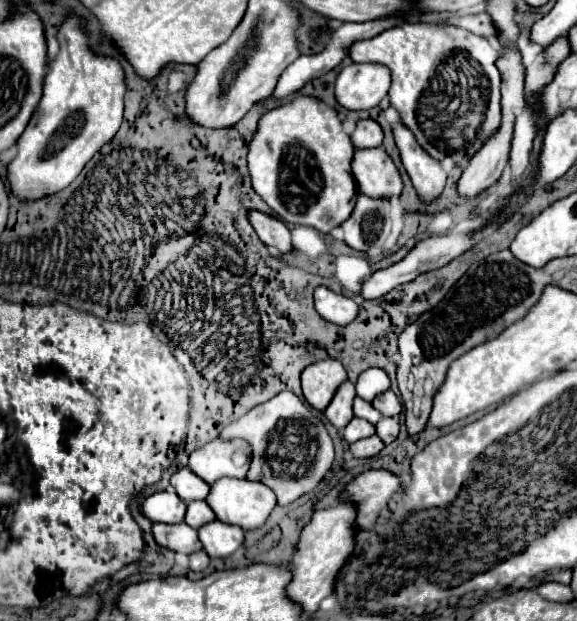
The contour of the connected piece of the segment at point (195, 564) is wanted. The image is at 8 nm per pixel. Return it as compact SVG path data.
M196 551L196 553L190 553L190 569L192 571L204 571L210 563L210 557L206 555L206 551Z

